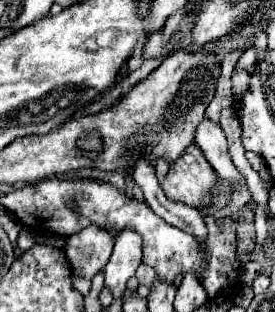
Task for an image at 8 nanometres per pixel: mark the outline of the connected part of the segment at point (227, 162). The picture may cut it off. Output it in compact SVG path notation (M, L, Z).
M205 119L197 127L197 137L195 139L197 139L197 147L203 151L203 155L213 165L217 175L233 191L237 191L243 185L243 181L241 181L241 173L237 171L237 167L233 165L233 161L231 161L231 157L227 153L227 141L225 141L225 135L223 135L221 127Z

